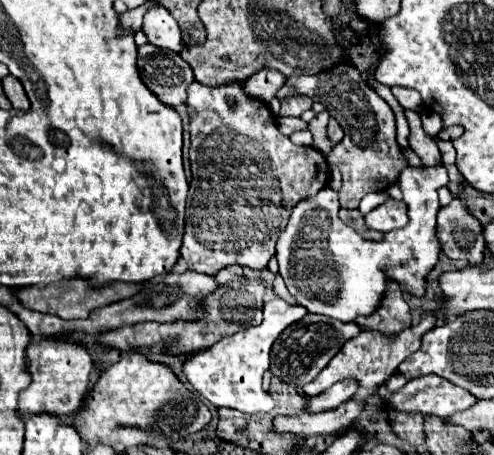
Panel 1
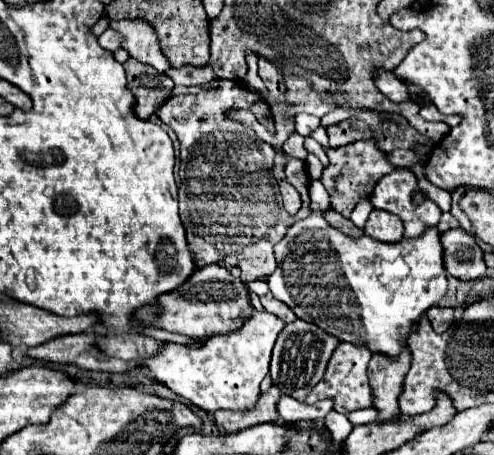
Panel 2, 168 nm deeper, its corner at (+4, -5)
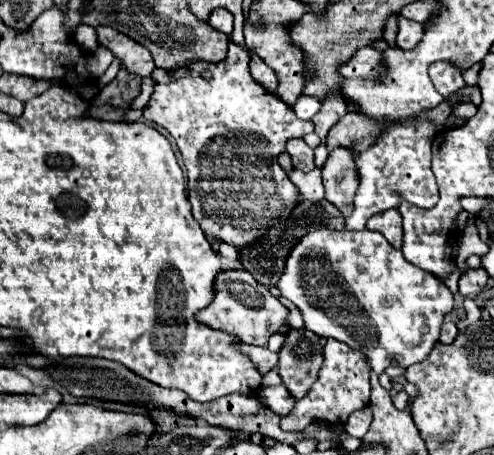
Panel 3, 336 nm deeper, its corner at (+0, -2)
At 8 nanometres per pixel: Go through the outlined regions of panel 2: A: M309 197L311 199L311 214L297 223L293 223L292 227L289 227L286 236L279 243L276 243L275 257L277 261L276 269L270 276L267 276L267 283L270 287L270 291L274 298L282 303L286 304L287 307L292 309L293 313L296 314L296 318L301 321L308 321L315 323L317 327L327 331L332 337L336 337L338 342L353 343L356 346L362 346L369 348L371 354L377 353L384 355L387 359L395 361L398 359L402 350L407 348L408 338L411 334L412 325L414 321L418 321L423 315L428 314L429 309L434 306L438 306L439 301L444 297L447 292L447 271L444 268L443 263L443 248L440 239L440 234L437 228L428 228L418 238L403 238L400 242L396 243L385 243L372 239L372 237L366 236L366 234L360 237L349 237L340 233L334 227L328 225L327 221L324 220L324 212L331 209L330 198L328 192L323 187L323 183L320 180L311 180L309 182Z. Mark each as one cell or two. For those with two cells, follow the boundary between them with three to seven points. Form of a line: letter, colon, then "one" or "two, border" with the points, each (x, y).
A: one

